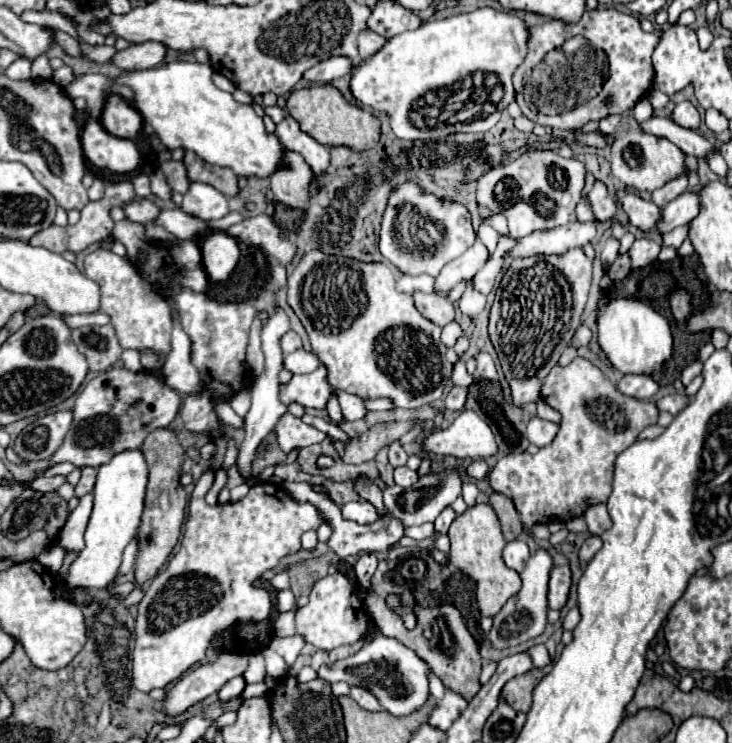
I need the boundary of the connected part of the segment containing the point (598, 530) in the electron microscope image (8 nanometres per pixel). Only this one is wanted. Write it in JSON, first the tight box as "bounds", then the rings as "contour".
{"bounds":[582,504,610,534],"contour":[[[588,504],[582,516],[588,524],[590,534],[602,534],[606,528],[610,528],[610,514],[606,510],[606,504]]]}

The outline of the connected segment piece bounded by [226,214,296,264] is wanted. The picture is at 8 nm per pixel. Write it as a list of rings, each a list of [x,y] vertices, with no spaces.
[[[263,214],[254,216],[253,221],[252,216],[250,216],[244,222],[230,226],[226,232],[232,234],[234,238],[246,242],[246,244],[254,244],[254,246],[264,248],[278,262],[290,264],[294,254],[296,254],[296,246],[290,240],[292,234],[290,232],[280,232],[280,228],[276,226],[272,219],[270,219],[269,224],[269,220],[265,220],[265,217],[261,216]]]

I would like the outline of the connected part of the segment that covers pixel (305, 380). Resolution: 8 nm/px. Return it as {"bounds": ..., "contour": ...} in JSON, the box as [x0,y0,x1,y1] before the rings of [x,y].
{"bounds":[280,366,330,408],"contour":[[[320,366],[316,372],[292,376],[286,386],[280,386],[280,400],[284,404],[298,402],[304,408],[326,408],[330,398],[330,384],[326,382],[326,368]]]}

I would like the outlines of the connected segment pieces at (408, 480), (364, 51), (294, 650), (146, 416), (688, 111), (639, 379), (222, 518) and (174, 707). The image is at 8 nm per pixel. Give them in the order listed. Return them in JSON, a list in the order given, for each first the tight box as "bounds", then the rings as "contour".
[{"bounds":[394,466,418,486],"contour":[[[400,466],[400,468],[394,470],[394,478],[396,478],[396,482],[400,486],[410,486],[410,484],[414,484],[418,480],[418,474],[412,472],[412,470],[408,470],[406,466]]]},{"bounds":[358,30,386,60],"contour":[[[366,30],[366,32],[358,34],[358,52],[360,52],[362,60],[368,58],[368,56],[372,56],[384,44],[386,44],[386,40],[382,36],[378,36],[376,32],[372,32],[372,30]]]},{"bounds":[270,636,304,670],"contour":[[[288,636],[288,638],[274,638],[272,642],[270,642],[270,648],[274,650],[274,652],[278,652],[284,660],[286,660],[286,664],[288,664],[288,670],[292,668],[292,658],[296,658],[298,654],[300,654],[300,650],[302,650],[302,646],[304,646],[304,640],[302,640],[302,636]]]},{"bounds":[50,368,180,468],"contour":[[[110,368],[92,378],[78,392],[72,428],[68,430],[64,444],[52,454],[50,462],[52,466],[72,462],[78,468],[98,468],[122,450],[140,448],[144,438],[152,430],[166,428],[174,420],[180,402],[180,396],[160,376],[152,372],[144,370],[134,374],[126,368]]]},{"bounds":[672,102,700,130],"contour":[[[680,102],[680,104],[674,108],[674,112],[672,112],[672,120],[674,120],[678,126],[696,130],[698,124],[700,124],[700,114],[698,114],[698,110],[694,108],[694,104],[690,104],[690,102]]]},{"bounds":[618,374,658,400],"contour":[[[626,374],[618,382],[618,390],[626,396],[638,398],[638,400],[650,400],[658,392],[658,382],[650,376],[638,376],[638,374]]]},{"bounds":[132,470,324,692],"contour":[[[204,470],[198,478],[188,502],[188,518],[180,550],[170,558],[168,566],[158,572],[138,604],[136,616],[136,644],[132,652],[132,684],[150,692],[152,688],[166,688],[178,680],[190,666],[204,660],[212,638],[232,626],[234,622],[264,622],[270,616],[272,600],[264,588],[252,586],[266,570],[278,566],[284,556],[300,550],[300,536],[306,530],[316,530],[324,520],[320,512],[306,502],[294,500],[282,484],[254,484],[250,492],[238,504],[214,504],[208,506],[204,496],[212,488],[214,470]]]},{"bounds":[162,652,248,716],"contour":[[[222,652],[216,660],[200,664],[198,668],[186,672],[166,698],[162,700],[162,712],[168,716],[178,716],[186,712],[192,704],[202,702],[206,696],[216,694],[230,678],[244,674],[248,666],[246,654]]]}]

